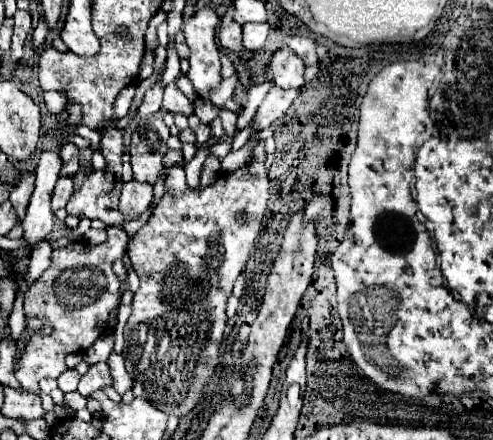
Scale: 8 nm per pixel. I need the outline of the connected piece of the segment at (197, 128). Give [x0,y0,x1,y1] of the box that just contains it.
[188,115,210,149]

